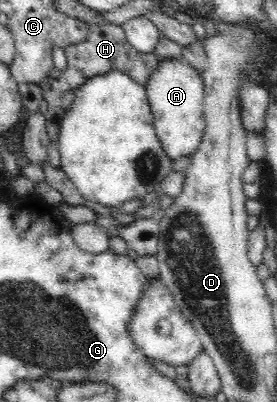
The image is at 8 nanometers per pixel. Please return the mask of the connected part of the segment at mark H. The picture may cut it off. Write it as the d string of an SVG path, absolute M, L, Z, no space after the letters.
M102 23L99 25L88 24L88 37L80 43L68 44L65 47L67 57L66 69L60 72L58 79L48 77L42 81L40 88L44 91L44 104L57 103L64 91L76 90L93 76L103 75L110 70L118 70L126 75L140 86L146 85L152 70L158 65L160 59L154 55L154 52L142 53L134 49L128 40L124 29L120 25Z

